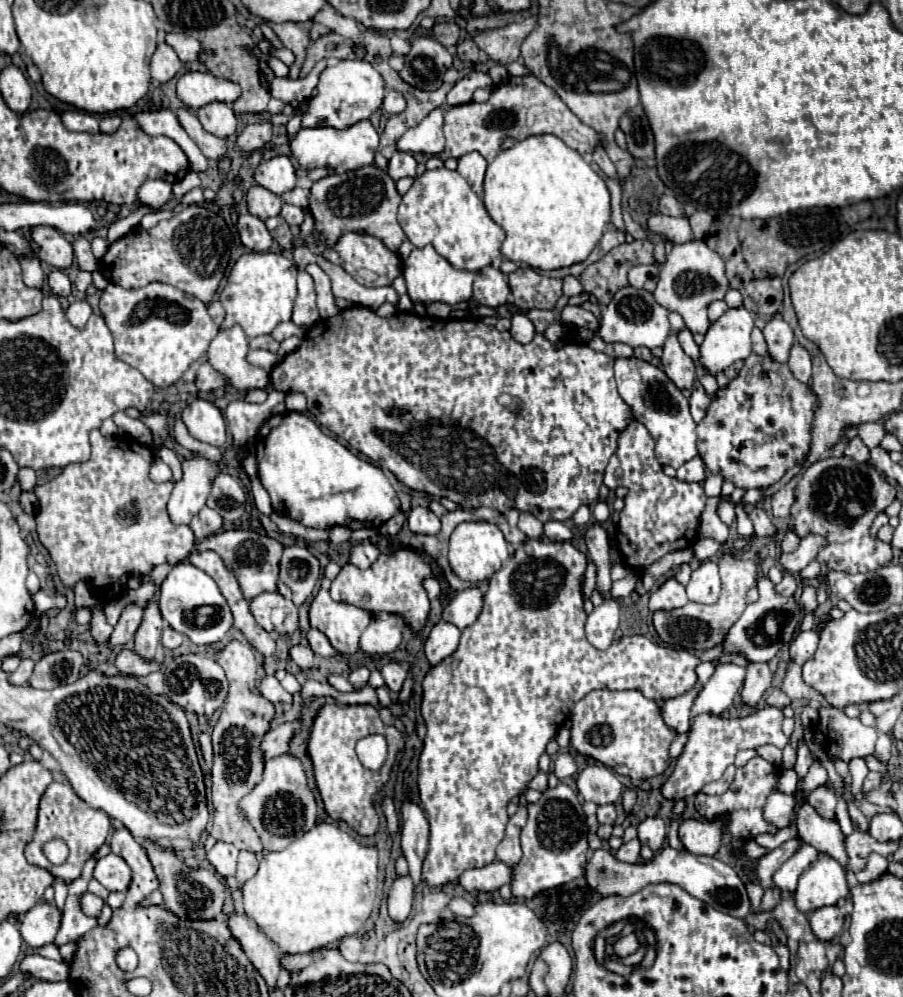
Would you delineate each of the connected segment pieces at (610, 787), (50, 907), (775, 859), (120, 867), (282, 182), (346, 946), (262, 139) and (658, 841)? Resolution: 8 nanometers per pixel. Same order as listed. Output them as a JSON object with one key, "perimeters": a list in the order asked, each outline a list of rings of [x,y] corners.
{"perimeters":[[[[587,765],[579,773],[577,789],[585,801],[591,801],[597,805],[615,803],[623,793],[623,785],[619,783],[617,775],[605,765]]],[[[41,901],[39,905],[35,905],[35,909],[27,911],[21,917],[19,931],[21,931],[23,941],[29,947],[39,949],[55,939],[59,923],[61,923],[61,913],[57,911],[57,907],[53,903]]],[[[791,839],[791,841],[783,843],[781,847],[767,851],[763,857],[757,859],[755,877],[763,889],[773,887],[773,873],[779,869],[779,865],[783,865],[783,861],[787,861],[791,857],[791,853],[795,853],[795,849],[799,849],[799,845],[801,845],[799,839]]],[[[109,853],[97,861],[95,879],[103,887],[107,887],[109,891],[125,893],[129,889],[129,883],[131,883],[131,869],[123,857]]],[[[277,155],[273,159],[259,163],[259,167],[255,169],[255,181],[261,187],[273,191],[275,195],[283,195],[295,187],[297,177],[289,157]]],[[[343,937],[337,949],[341,951],[341,955],[347,961],[357,961],[359,955],[361,955],[361,951],[363,951],[363,945],[361,945],[361,941],[357,937]]],[[[259,123],[259,125],[247,125],[239,135],[237,135],[237,149],[243,153],[255,151],[265,147],[271,141],[271,123]]],[[[649,817],[637,825],[637,837],[643,845],[649,845],[653,853],[657,853],[665,845],[667,825],[661,817]]]]}

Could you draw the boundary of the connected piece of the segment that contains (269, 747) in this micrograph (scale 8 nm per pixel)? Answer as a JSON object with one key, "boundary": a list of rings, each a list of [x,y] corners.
{"boundary":[[[295,719],[291,723],[283,723],[277,729],[271,729],[267,733],[267,737],[263,739],[263,755],[265,759],[283,755],[289,751],[289,743],[291,739],[301,731],[301,721]]]}

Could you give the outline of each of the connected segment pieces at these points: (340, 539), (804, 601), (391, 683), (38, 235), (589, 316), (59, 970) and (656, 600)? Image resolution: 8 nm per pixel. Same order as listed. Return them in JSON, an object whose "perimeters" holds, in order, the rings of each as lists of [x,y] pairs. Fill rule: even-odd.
{"perimeters":[[[[339,525],[333,527],[331,530],[328,543],[334,543],[334,544],[340,544],[346,541],[349,541],[351,538],[352,530],[348,527],[345,527],[345,525]]],[[[805,587],[803,593],[801,593],[799,603],[803,605],[805,613],[815,613],[815,609],[817,609],[817,591],[815,591],[815,587]]],[[[387,663],[387,665],[383,665],[381,667],[381,675],[383,675],[383,679],[385,679],[385,685],[391,689],[391,691],[401,691],[401,687],[403,687],[403,681],[405,681],[405,677],[407,677],[407,673],[405,673],[405,669],[399,665],[399,663]]],[[[47,225],[31,227],[31,239],[41,247],[39,259],[57,267],[67,269],[73,263],[73,247],[69,247],[69,241],[55,229]]],[[[567,305],[561,311],[561,321],[577,325],[577,327],[587,327],[591,331],[599,331],[599,317],[595,317],[591,311],[585,311],[583,307]]],[[[29,955],[21,961],[21,971],[29,971],[35,979],[43,981],[65,981],[69,977],[69,967],[65,963],[45,959],[41,955]]],[[[669,577],[663,585],[659,585],[657,591],[651,593],[651,601],[649,601],[649,609],[651,611],[659,611],[659,609],[677,609],[687,605],[687,593],[685,587],[675,579]]]]}

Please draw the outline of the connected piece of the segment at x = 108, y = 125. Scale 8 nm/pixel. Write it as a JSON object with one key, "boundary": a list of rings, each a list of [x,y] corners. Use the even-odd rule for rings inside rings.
{"boundary":[[[105,115],[99,121],[99,129],[103,133],[113,133],[115,129],[119,129],[119,125],[121,125],[121,117],[119,115]]]}

